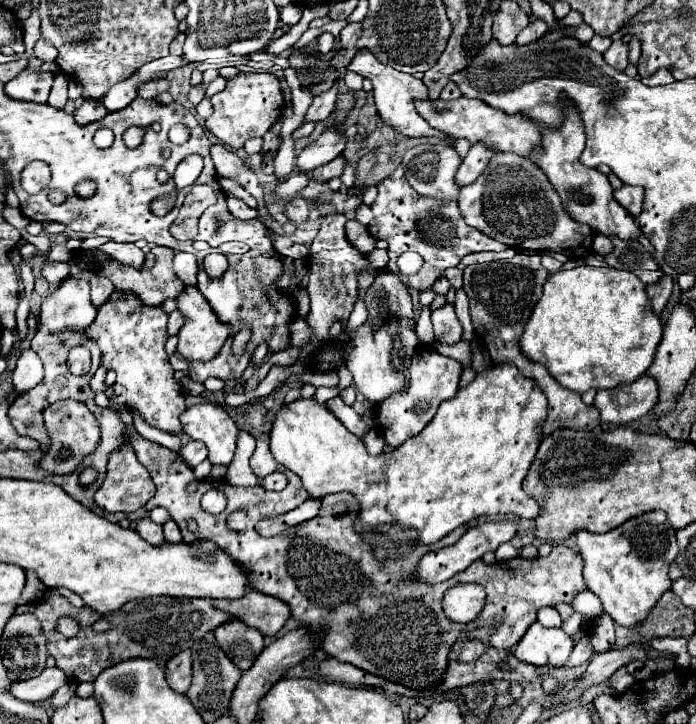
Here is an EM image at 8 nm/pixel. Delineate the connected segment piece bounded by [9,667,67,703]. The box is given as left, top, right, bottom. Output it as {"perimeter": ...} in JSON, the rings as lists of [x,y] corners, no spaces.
{"perimeter":[[[59,667],[53,669],[43,669],[41,675],[27,679],[27,681],[17,681],[9,687],[9,693],[21,701],[29,703],[39,703],[49,699],[61,685],[65,685],[65,673],[59,671]]]}

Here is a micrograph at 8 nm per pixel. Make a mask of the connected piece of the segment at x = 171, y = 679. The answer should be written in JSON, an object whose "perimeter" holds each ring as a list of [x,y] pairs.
{"perimeter":[[[181,651],[173,659],[169,659],[165,677],[173,691],[185,695],[191,685],[191,651]]]}

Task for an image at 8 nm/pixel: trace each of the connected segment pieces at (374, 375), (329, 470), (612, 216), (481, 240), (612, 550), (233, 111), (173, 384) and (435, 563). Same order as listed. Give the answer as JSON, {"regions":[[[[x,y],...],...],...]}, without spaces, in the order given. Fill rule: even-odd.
{"regions":[[[[393,319],[379,329],[373,329],[371,325],[361,325],[351,333],[351,351],[347,355],[345,365],[353,373],[355,387],[373,403],[381,403],[381,399],[389,397],[393,391],[401,389],[405,385],[405,379],[409,379],[409,363],[411,355],[417,349],[419,341],[413,329],[411,319]]],[[[505,363],[505,365],[495,365],[495,367],[489,367],[489,369],[481,371],[481,373],[477,373],[475,379],[473,379],[467,387],[459,387],[459,391],[455,393],[453,399],[447,399],[447,401],[443,401],[443,403],[439,405],[439,409],[437,409],[435,417],[431,419],[431,423],[429,423],[417,437],[407,439],[405,445],[401,445],[399,449],[395,449],[395,451],[391,451],[391,453],[383,453],[383,455],[377,455],[377,457],[369,455],[369,453],[365,451],[363,441],[361,441],[359,437],[355,437],[351,431],[347,431],[347,427],[327,409],[327,405],[317,403],[313,397],[309,397],[309,399],[301,399],[301,397],[299,397],[299,399],[295,399],[293,403],[283,405],[283,407],[277,411],[275,421],[273,421],[273,429],[271,429],[271,451],[273,451],[273,457],[277,459],[277,463],[283,463],[289,471],[293,471],[293,473],[297,473],[297,475],[301,477],[303,487],[309,491],[309,497],[325,497],[327,493],[337,493],[337,491],[349,491],[349,493],[353,493],[353,495],[359,499],[359,503],[361,503],[361,511],[359,511],[359,515],[357,515],[357,531],[361,533],[361,537],[363,537],[367,543],[373,545],[375,557],[377,557],[379,561],[383,561],[385,557],[393,557],[393,555],[399,555],[399,553],[409,553],[411,547],[401,547],[401,545],[389,541],[387,537],[383,537],[381,533],[375,533],[373,527],[377,527],[377,525],[381,525],[381,523],[401,523],[403,527],[413,527],[413,529],[417,529],[421,543],[437,543],[439,539],[443,539],[445,535],[449,535],[453,529],[457,529],[457,527],[463,525],[463,523],[469,523],[471,519],[477,519],[479,515],[515,513],[517,517],[533,519],[533,517],[537,515],[539,507],[537,507],[537,503],[535,503],[533,499],[529,499],[529,495],[525,495],[525,491],[521,489],[521,481],[525,479],[525,475],[527,475],[527,471],[529,471],[529,465],[531,465],[533,459],[535,459],[537,447],[539,447],[541,437],[543,437],[543,433],[541,433],[541,423],[545,421],[545,417],[547,417],[547,397],[543,395],[543,391],[539,389],[539,385],[537,385],[533,379],[523,377],[523,375],[517,371],[517,367]]],[[[571,103],[565,105],[565,123],[557,131],[553,129],[541,129],[543,131],[543,147],[537,149],[533,155],[529,155],[537,165],[549,175],[555,191],[559,191],[565,209],[573,219],[579,223],[585,223],[593,227],[597,233],[605,237],[617,235],[619,239],[633,241],[641,237],[641,227],[635,223],[633,215],[625,211],[615,199],[613,199],[613,187],[607,179],[607,175],[599,173],[597,169],[589,169],[579,163],[579,155],[583,153],[585,147],[585,133],[583,133],[583,123],[581,117],[577,115],[577,109],[571,107]]],[[[399,165],[389,177],[385,177],[379,185],[377,201],[371,205],[373,209],[373,223],[369,223],[369,233],[375,239],[385,239],[389,243],[389,269],[397,271],[397,257],[405,251],[419,253],[425,263],[419,273],[411,277],[403,277],[401,281],[410,288],[423,291],[429,289],[439,277],[443,277],[445,269],[457,267],[457,263],[475,251],[503,251],[507,249],[505,243],[499,243],[497,239],[487,237],[485,233],[469,227],[457,207],[457,199],[445,199],[437,201],[431,197],[421,197],[417,191],[407,183],[405,171]]],[[[647,511],[635,519],[629,519],[623,525],[607,533],[589,533],[577,531],[577,549],[583,555],[585,585],[601,599],[603,611],[621,627],[637,627],[647,619],[655,603],[665,591],[671,589],[669,565],[677,557],[677,539],[675,529],[667,521],[663,511]],[[633,543],[643,543],[641,547]],[[643,547],[651,553],[643,561]]],[[[239,73],[227,79],[227,85],[221,93],[213,95],[211,99],[213,115],[205,119],[205,127],[221,141],[221,145],[241,149],[247,139],[263,137],[265,131],[281,117],[285,107],[283,91],[279,79],[271,73]]],[[[115,290],[107,303],[99,307],[93,325],[85,331],[101,347],[105,369],[117,371],[111,401],[137,409],[145,421],[161,431],[181,433],[179,415],[187,409],[181,385],[173,377],[173,367],[165,351],[167,313],[161,307],[145,305],[133,292]]],[[[503,521],[503,523],[481,523],[473,529],[469,529],[463,539],[459,539],[455,545],[451,547],[445,547],[445,549],[439,549],[439,551],[433,551],[433,553],[425,553],[417,565],[417,573],[415,577],[423,583],[441,583],[441,581],[447,581],[451,579],[453,575],[457,575],[459,571],[465,571],[473,561],[481,559],[487,551],[495,551],[501,543],[507,543],[515,537],[515,529],[517,529],[517,521]]]]}

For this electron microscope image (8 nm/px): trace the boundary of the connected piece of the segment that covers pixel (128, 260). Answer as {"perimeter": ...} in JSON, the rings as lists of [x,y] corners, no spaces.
{"perimeter":[[[109,241],[105,245],[99,247],[103,253],[107,253],[111,259],[117,259],[119,263],[125,263],[133,267],[141,267],[143,261],[145,261],[145,253],[133,243],[115,243],[115,241]]]}

